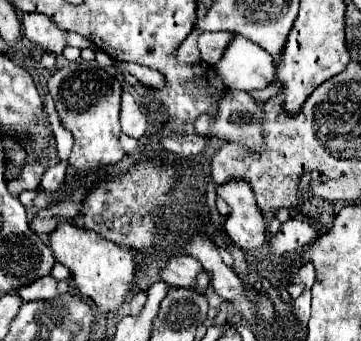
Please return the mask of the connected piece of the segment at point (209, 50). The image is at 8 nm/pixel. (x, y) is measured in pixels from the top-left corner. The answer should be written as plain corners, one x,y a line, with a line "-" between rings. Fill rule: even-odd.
218,31
218,33
202,33
198,37
198,49
202,53
202,61
214,65
220,61
232,33
228,31

